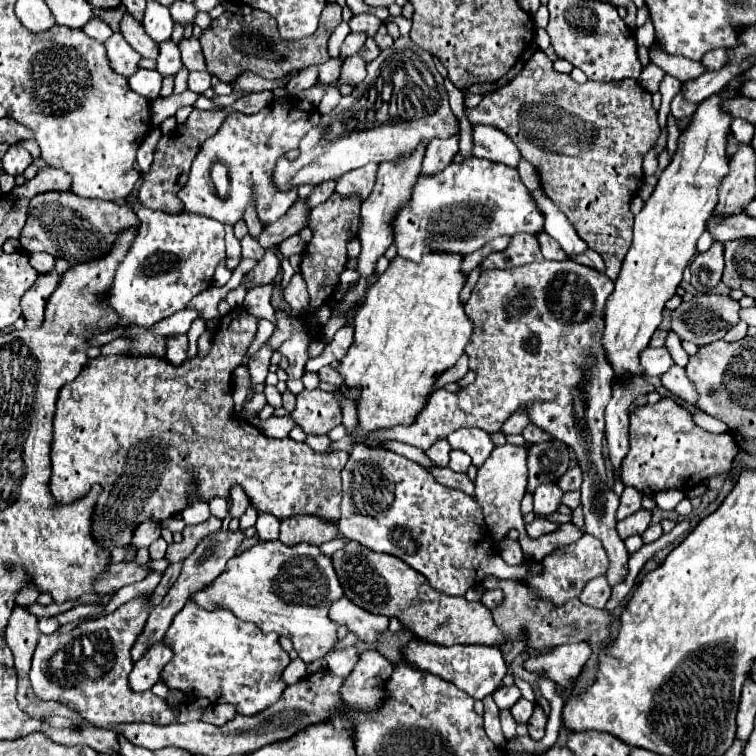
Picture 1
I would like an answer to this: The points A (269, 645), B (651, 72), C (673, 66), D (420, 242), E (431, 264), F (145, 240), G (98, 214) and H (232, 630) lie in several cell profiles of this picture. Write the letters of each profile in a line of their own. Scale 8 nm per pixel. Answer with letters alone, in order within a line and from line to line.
A H
B
C
D
E
F
G

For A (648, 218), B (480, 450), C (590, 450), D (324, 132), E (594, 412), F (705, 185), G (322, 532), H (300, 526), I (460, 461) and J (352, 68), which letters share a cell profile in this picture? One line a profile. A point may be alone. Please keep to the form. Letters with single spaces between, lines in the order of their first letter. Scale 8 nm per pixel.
A F
B
C E
D
G H
I
J

